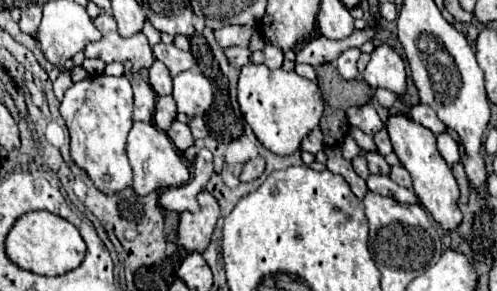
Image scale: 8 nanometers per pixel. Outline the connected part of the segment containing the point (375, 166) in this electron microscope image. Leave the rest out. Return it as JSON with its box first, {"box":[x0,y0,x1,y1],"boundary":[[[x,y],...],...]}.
{"box":[366,152,390,174],"boundary":[[[366,152],[370,174],[390,174],[390,166],[386,164],[384,156],[380,152]]]}

